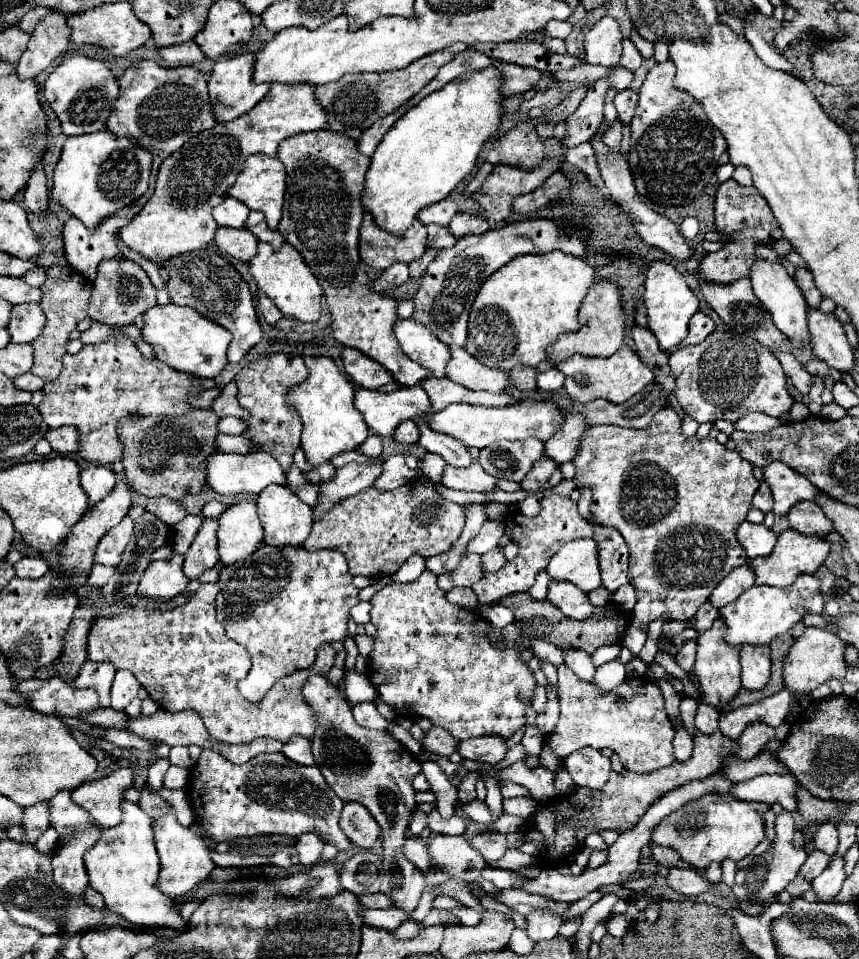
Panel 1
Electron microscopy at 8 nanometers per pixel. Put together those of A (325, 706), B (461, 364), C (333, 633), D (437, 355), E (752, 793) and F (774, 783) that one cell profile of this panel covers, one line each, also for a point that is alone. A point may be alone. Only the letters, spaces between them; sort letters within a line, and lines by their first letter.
A
B
C
D
E F

